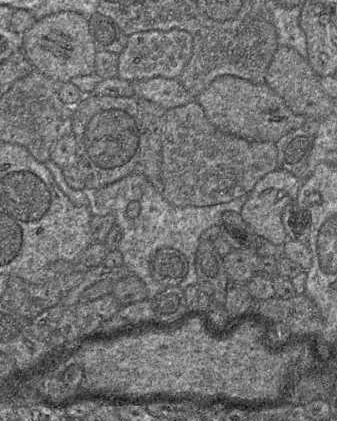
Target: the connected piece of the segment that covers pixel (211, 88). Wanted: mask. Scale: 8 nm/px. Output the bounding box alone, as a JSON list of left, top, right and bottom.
[195,75,308,143]

